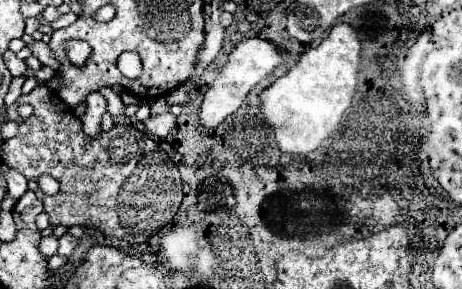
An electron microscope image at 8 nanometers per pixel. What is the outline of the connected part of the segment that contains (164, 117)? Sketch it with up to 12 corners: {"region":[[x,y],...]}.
{"region":[[170,112],[150,116],[144,126],[150,134],[166,138],[176,118]]}

